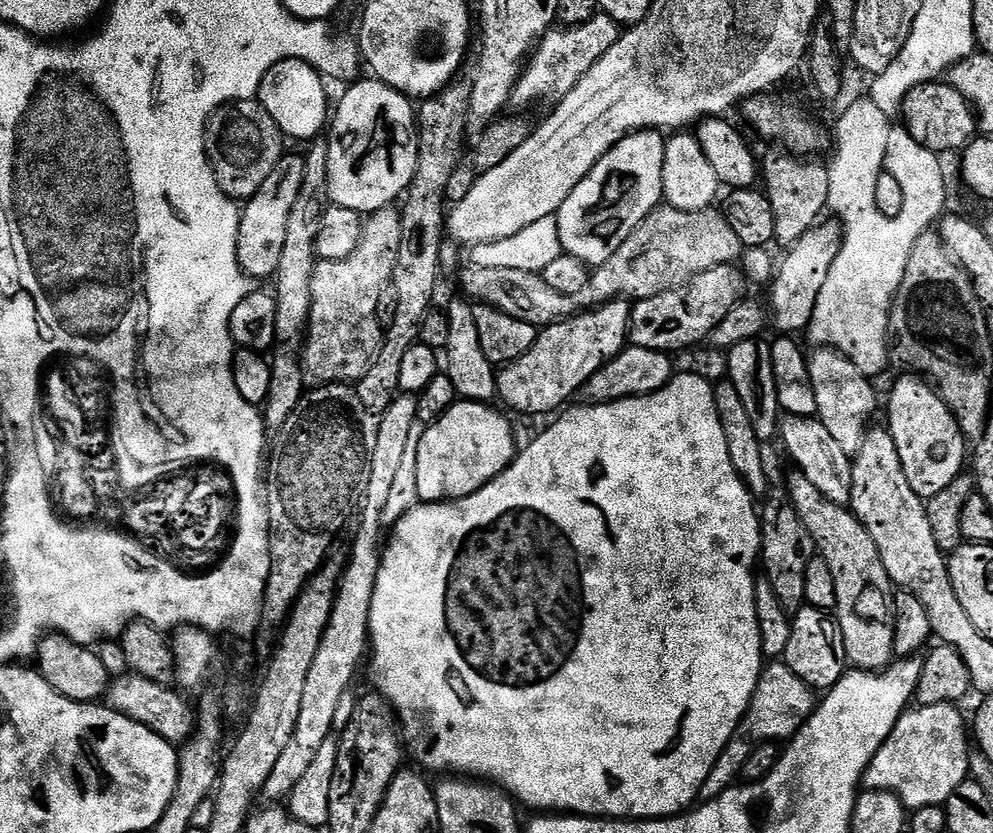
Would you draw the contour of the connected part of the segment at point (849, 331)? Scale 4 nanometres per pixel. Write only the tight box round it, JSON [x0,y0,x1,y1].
[806,94,948,378]

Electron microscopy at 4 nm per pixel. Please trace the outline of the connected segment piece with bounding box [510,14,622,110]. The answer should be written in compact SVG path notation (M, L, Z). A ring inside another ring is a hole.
M597 14L582 25L572 27L556 26L547 32L540 43L536 45L531 56L528 57L523 72L520 73L518 82L514 86L510 99L513 109L532 108L535 104L559 104L574 86L614 46L622 35L621 25L614 22L614 18L603 14Z

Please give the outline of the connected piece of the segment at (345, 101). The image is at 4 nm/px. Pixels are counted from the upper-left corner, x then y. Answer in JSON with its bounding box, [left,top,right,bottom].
[327,78,417,214]

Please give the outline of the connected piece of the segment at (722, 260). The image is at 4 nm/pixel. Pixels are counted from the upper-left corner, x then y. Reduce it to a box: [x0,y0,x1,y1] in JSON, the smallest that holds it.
[460,202,744,330]

